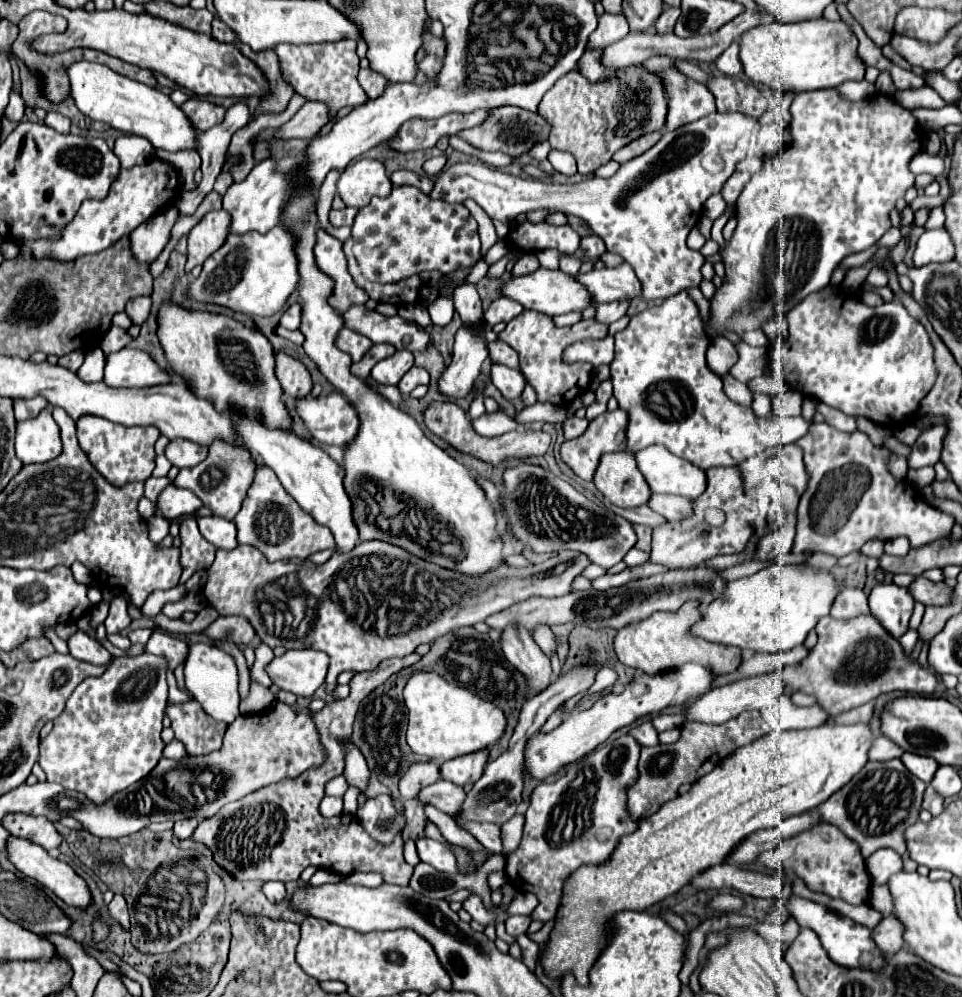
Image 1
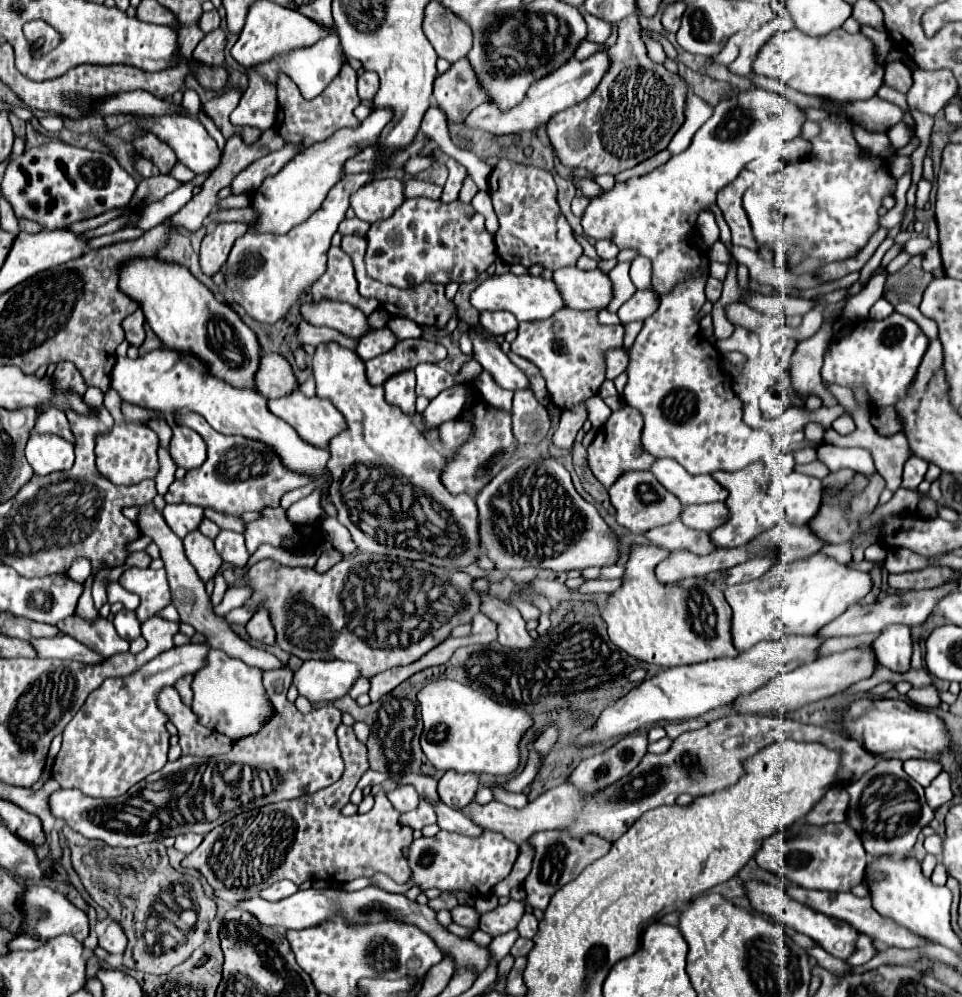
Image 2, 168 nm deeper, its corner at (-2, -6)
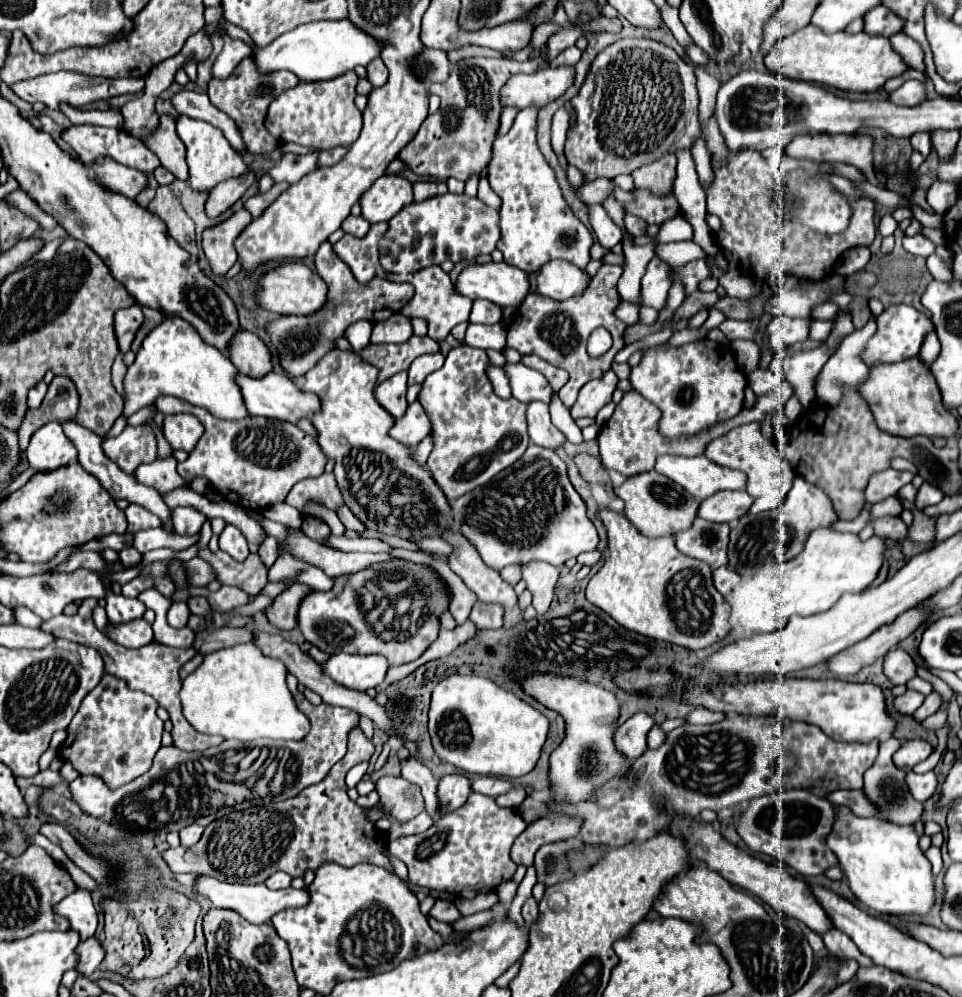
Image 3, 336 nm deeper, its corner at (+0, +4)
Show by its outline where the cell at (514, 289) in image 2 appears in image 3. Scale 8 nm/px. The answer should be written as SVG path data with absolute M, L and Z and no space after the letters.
M505 261L475 263L467 265L459 273L455 291L463 297L469 297L471 301L487 299L499 307L517 307L521 305L519 301L523 301L529 293L529 275L507 265Z

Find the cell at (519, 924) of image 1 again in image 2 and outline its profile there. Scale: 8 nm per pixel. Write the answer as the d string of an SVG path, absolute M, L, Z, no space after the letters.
M525 913L525 915L523 915L523 919L521 919L521 921L519 921L519 925L517 925L517 933L519 933L519 937L533 939L533 937L535 937L535 933L537 933L537 919L535 919L535 915Z

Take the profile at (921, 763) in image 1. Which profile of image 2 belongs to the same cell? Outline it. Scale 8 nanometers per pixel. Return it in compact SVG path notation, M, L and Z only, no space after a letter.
M909 759L905 761L905 773L927 787L941 773L941 763L931 759Z

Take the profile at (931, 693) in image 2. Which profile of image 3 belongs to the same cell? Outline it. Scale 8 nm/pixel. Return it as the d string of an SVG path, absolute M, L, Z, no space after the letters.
M907 691L903 697L899 697L899 699L895 699L893 701L893 709L897 711L897 713L901 713L901 715L911 715L921 703L923 703L923 695L921 693L915 693L915 691Z

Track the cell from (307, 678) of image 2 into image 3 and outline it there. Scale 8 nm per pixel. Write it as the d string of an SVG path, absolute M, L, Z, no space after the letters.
M337 653L323 665L325 673L349 689L367 691L371 687L379 687L385 681L389 661L379 655L347 655Z

